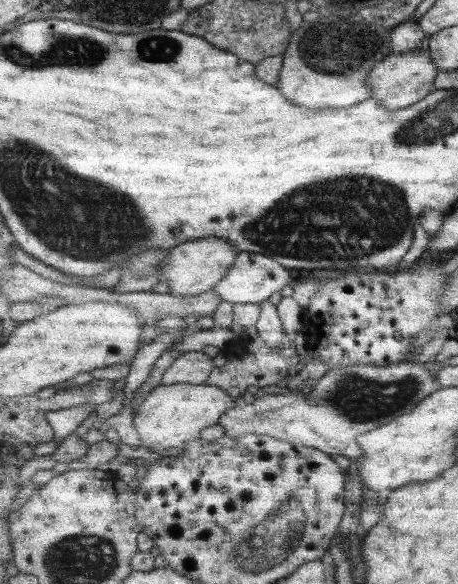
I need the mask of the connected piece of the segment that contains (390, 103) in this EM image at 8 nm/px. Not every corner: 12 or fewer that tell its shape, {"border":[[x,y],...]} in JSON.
{"border":[[430,50],[392,54],[368,77],[373,97],[404,110],[437,91]]}

